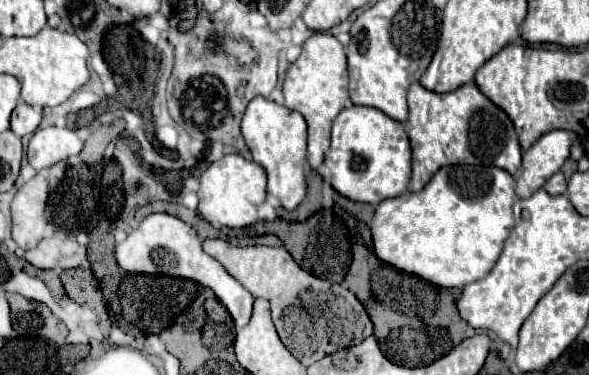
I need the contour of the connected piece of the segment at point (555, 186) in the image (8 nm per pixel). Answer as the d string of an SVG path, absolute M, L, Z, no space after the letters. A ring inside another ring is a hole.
M561 171L555 173L555 175L543 185L543 189L545 189L549 195L563 195L563 193L567 191L567 181L565 181L563 173L561 173Z

